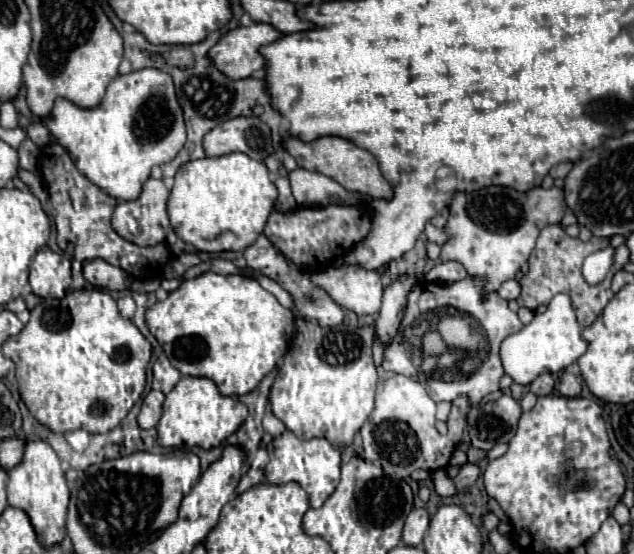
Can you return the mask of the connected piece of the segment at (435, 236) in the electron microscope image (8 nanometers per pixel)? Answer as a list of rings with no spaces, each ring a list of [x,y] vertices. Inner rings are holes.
[[[432,223],[426,225],[426,235],[428,235],[428,241],[432,241],[432,243],[438,243],[438,245],[444,245],[444,243],[446,243],[446,233],[444,233],[444,229],[438,229],[438,227],[434,227]]]

